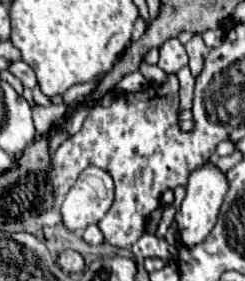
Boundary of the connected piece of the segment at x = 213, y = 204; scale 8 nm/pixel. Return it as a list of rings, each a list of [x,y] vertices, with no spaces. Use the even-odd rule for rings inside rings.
[[[206,162],[190,172],[188,184],[186,184],[186,196],[184,196],[184,202],[176,214],[178,232],[180,232],[182,242],[186,246],[200,244],[210,234],[210,230],[216,224],[216,218],[218,218],[218,212],[220,212],[220,206],[222,206],[226,192],[228,192],[226,172],[222,172],[214,162]]]

